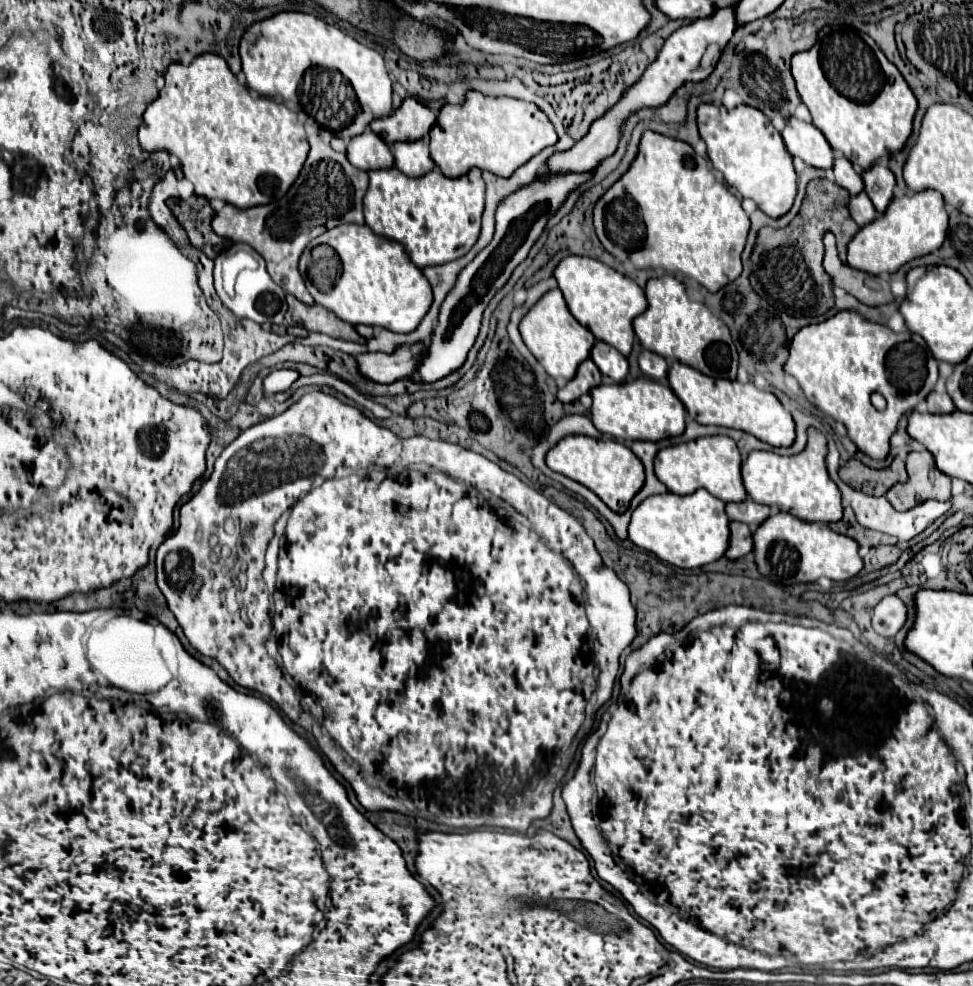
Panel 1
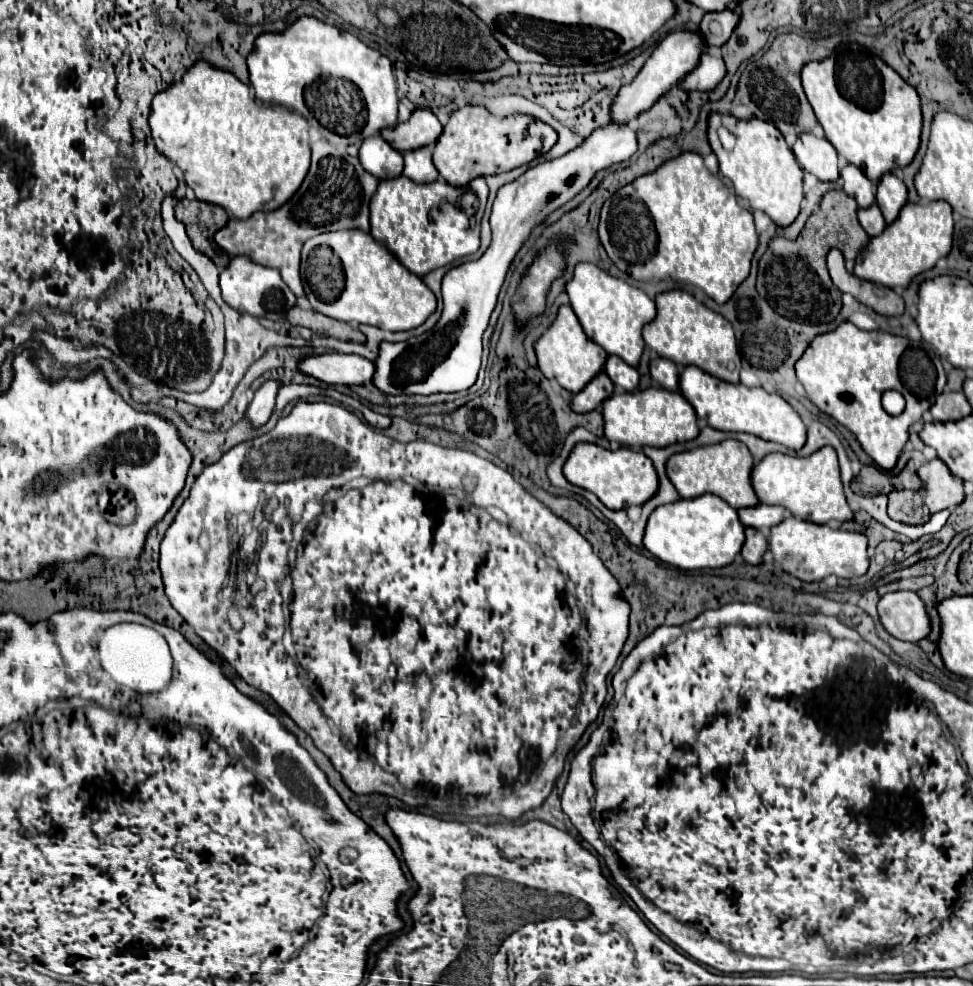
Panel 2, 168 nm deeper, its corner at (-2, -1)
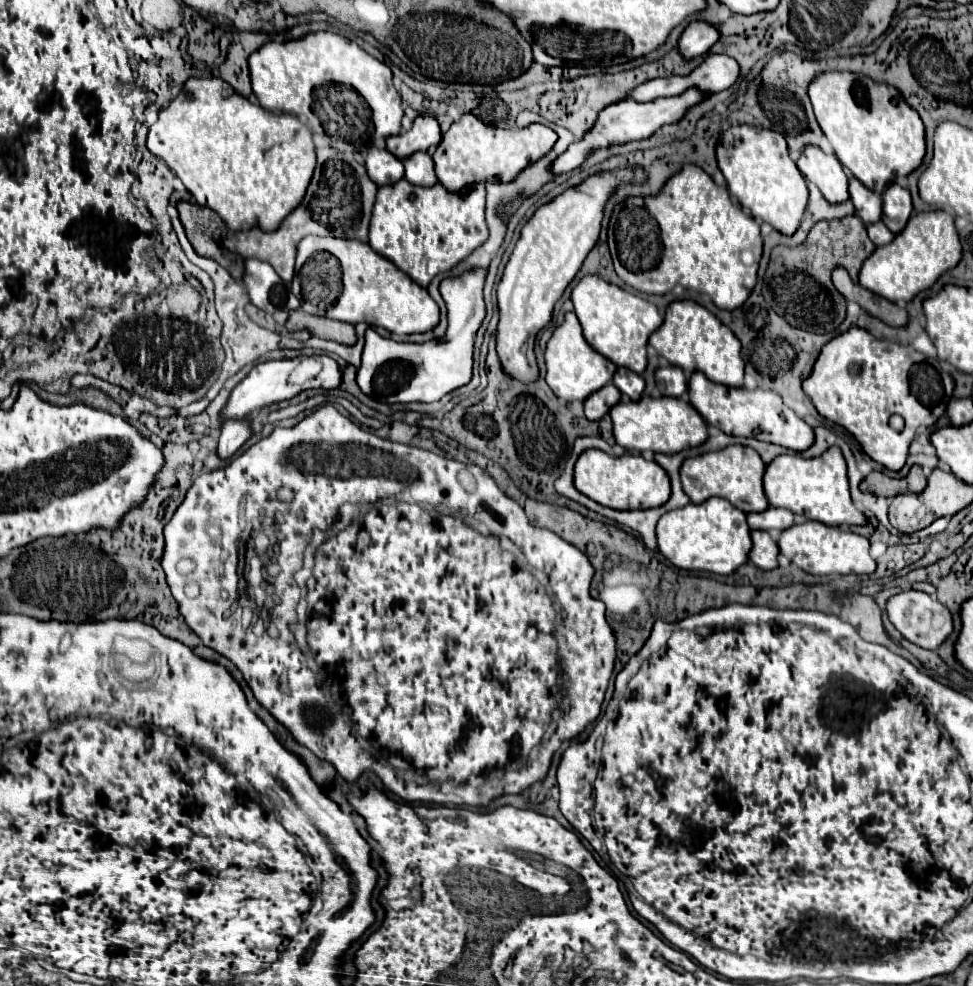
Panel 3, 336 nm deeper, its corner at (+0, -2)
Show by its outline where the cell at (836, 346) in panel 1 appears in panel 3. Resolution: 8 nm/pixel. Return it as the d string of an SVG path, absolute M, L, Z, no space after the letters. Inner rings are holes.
M852 327L822 347L812 373L802 381L802 389L812 399L814 407L818 409L818 413L824 419L830 419L830 421L842 425L856 437L856 441L860 443L860 447L864 449L864 453L868 457L872 457L876 463L884 465L890 471L900 471L902 465L906 463L908 445L912 443L916 429L920 425L924 425L924 427L934 425L936 419L944 413L942 409L946 409L946 401L952 397L954 381L948 373L944 373L940 369L936 359L928 359L926 355L918 353L912 345L900 345L894 341L876 339L866 329ZM892 413L898 413L904 417L904 421L906 421L904 431L896 433L888 425L888 417Z

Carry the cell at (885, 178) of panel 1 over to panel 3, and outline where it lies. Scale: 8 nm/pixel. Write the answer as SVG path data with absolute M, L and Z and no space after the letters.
M890 183L882 193L882 223L892 233L898 233L904 229L910 213L912 201L908 189L900 187L898 183Z

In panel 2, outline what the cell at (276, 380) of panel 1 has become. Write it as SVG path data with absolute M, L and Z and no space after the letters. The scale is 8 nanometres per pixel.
M268 380L262 384L260 390L256 390L252 402L248 404L246 416L244 416L248 420L248 424L252 424L252 428L260 428L268 422L268 418L274 410L274 400L276 400L278 388L280 388L280 382Z

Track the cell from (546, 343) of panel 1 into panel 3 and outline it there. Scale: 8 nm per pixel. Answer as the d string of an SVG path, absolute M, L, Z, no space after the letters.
M566 313L564 323L550 337L544 351L544 359L546 359L546 383L550 385L550 389L554 389L556 397L562 397L564 401L574 399L584 401L590 393L608 385L616 369L614 363L610 363L604 355L594 353L594 349L586 343L578 317L574 313Z

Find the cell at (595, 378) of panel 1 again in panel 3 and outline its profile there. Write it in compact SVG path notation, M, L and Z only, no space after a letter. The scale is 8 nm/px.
M608 383L606 387L594 391L586 401L584 401L584 413L590 421L598 421L602 419L604 413L608 413L616 403L620 401L620 393L618 389L614 389L612 383Z

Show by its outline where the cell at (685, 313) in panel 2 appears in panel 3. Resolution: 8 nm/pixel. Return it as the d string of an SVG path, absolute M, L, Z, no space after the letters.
M694 301L670 303L664 315L664 323L650 335L648 343L670 365L680 367L686 373L702 371L714 383L722 383L728 387L742 387L744 361L738 337L724 323L720 323L708 309L704 309Z

